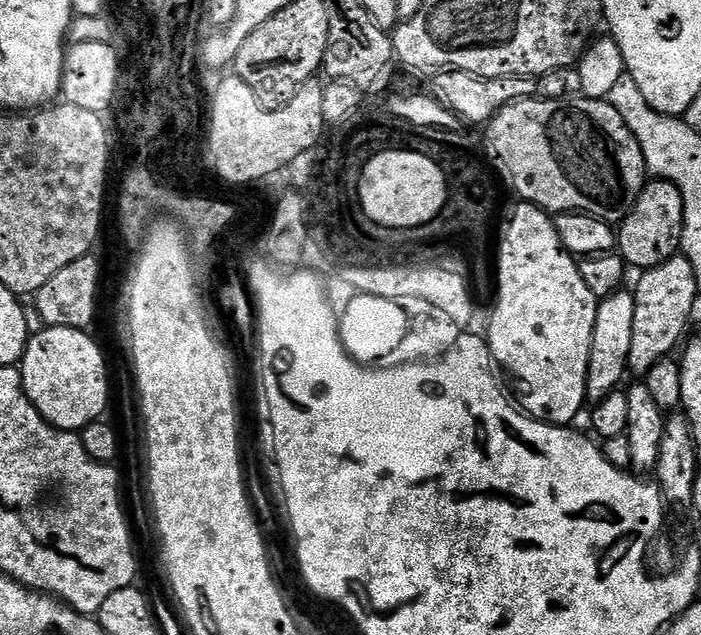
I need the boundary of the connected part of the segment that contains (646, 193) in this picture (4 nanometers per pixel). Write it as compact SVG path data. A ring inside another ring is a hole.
M649 179L638 194L634 206L618 225L618 254L624 259L629 269L647 270L654 266L662 266L669 258L681 251L680 239L684 233L684 203L678 186L669 180Z

